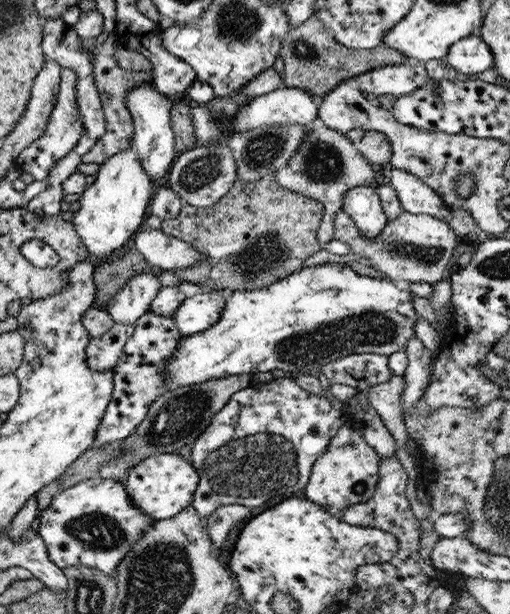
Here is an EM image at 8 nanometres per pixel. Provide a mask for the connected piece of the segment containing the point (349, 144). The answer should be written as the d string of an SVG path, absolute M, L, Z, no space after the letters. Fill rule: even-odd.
M312 124L308 126L306 139L300 143L293 157L288 159L288 166L272 175L281 187L324 205L323 219L317 232L318 242L323 248L334 240L335 218L343 209L344 193L352 190L352 187L374 185L374 177L372 164L358 151L357 143L328 126Z

